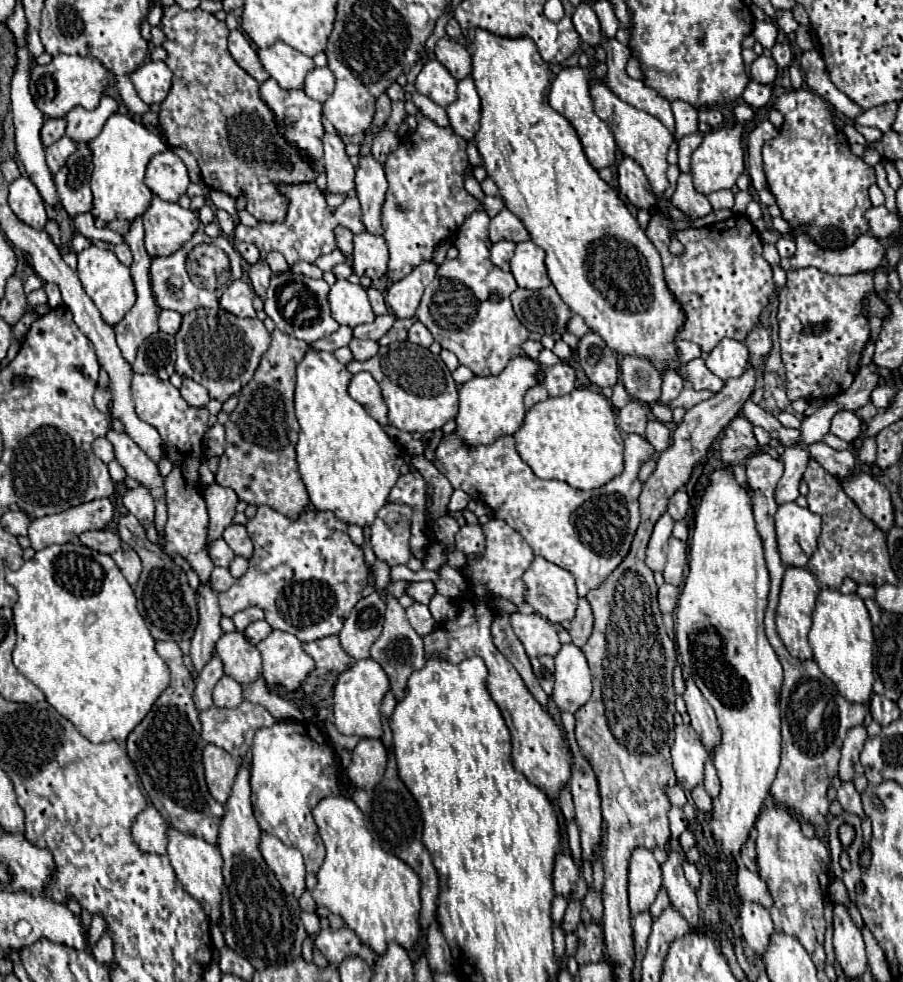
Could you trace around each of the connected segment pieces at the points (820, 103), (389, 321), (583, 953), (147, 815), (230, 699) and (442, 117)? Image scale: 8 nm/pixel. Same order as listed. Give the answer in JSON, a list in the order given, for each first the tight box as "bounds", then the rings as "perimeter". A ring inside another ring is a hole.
[{"bounds":[763,89,875,249],"perimeter":[[[809,89],[783,93],[775,101],[775,109],[783,113],[785,123],[779,129],[779,137],[763,145],[763,169],[767,175],[767,187],[775,195],[781,209],[781,217],[797,231],[801,225],[807,227],[807,235],[821,249],[845,249],[859,235],[869,231],[865,221],[865,211],[871,207],[869,187],[875,183],[875,169],[869,167],[861,157],[853,155],[843,131],[833,123],[833,111],[819,95]]]},{"bounds":[353,315,395,341],"perimeter":[[[381,315],[373,323],[369,323],[369,325],[357,325],[353,329],[353,337],[379,341],[393,327],[393,323],[395,323],[395,317],[393,315]]]},{"bounds":[575,923,603,965],"perimeter":[[[597,923],[579,925],[577,931],[579,931],[579,937],[581,937],[581,945],[579,945],[579,951],[575,955],[577,963],[585,965],[589,961],[603,959],[603,937],[601,937],[599,925]]]},{"bounds":[131,805,169,855],"perimeter":[[[149,805],[143,813],[137,815],[131,829],[135,843],[143,851],[157,855],[165,855],[167,831],[169,831],[169,823],[161,817],[161,813],[153,805]]]},{"bounds":[213,675,243,707],"perimeter":[[[223,675],[213,689],[213,701],[217,707],[237,707],[243,701],[241,685],[229,675]]]},{"bounds":[413,93,449,127],"perimeter":[[[413,93],[413,103],[415,103],[417,111],[421,111],[425,117],[437,117],[437,125],[443,125],[443,127],[449,125],[445,109],[439,107],[439,105],[435,105],[429,97],[425,97],[421,93]]]}]

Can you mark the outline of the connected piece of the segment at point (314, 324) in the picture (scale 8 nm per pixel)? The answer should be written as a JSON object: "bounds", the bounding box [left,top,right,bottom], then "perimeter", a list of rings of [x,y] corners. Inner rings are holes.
{"bounds":[265,271,339,343],"perimeter":[[[289,271],[279,273],[279,275],[271,275],[271,287],[269,287],[267,299],[265,299],[265,313],[275,321],[279,331],[283,331],[287,335],[293,335],[295,339],[301,339],[305,343],[313,343],[317,339],[329,337],[333,331],[339,329],[339,323],[331,317],[331,309],[329,309],[329,301],[327,301],[329,289],[331,287],[323,279],[319,279],[319,281],[309,279],[309,277],[295,279],[295,275],[291,275]],[[289,285],[291,287],[297,285],[299,291],[295,293],[293,299],[289,299],[285,305],[281,305],[281,291]]]}

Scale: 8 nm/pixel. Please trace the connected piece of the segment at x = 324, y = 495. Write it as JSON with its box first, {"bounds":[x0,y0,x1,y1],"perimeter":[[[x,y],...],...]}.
{"bounds":[295,351,405,527],"perimeter":[[[309,351],[297,365],[295,411],[301,425],[297,463],[317,511],[331,511],[347,525],[367,527],[387,503],[405,459],[383,427],[349,397],[349,379],[351,373],[345,371],[345,365],[327,351]]]}

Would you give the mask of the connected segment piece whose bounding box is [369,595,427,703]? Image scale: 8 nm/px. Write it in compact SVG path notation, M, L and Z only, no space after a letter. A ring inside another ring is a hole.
M385 595L385 601L387 601L387 621L385 621L385 627L383 627L383 633L381 637L373 643L371 647L371 659L377 661L383 671L389 675L389 681L391 681L391 691L395 693L395 701L399 703L405 693L407 693L407 679L413 671L419 671L425 667L425 651L423 651L423 639L421 635L417 635L417 631L411 627L407 615L405 615L405 609L399 605L397 599Z

